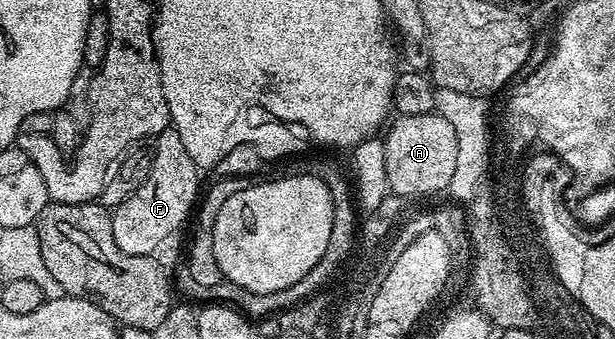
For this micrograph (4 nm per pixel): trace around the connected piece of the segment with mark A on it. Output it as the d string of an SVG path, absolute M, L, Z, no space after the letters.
M434 112L427 116L394 117L384 131L383 141L387 180L394 195L406 196L410 191L431 190L437 187L448 191L451 175L458 166L459 148L455 144L455 128L447 124L443 115Z

